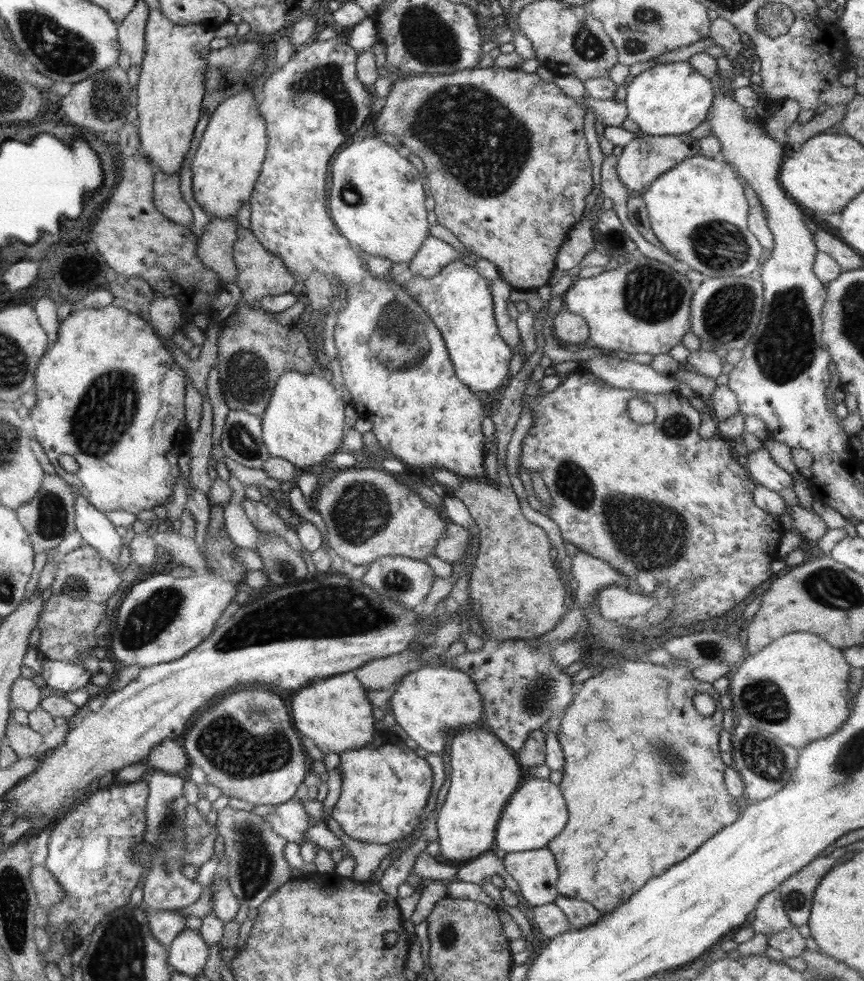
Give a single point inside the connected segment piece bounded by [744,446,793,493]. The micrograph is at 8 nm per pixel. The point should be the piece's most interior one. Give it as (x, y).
(763, 470)

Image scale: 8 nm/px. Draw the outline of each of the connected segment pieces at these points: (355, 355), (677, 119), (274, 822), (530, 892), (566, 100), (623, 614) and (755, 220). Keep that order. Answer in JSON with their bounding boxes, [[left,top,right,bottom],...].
[[249,37,490,478],[625,60,715,136],[263,801,310,843],[503,848,559,906],[375,64,594,290],[596,585,661,622],[738,175,775,251]]

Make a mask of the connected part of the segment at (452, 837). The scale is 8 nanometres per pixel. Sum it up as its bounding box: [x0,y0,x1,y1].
[437,727,525,863]

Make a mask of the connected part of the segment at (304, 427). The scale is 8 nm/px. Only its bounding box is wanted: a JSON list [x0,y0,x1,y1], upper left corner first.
[261,370,345,472]

